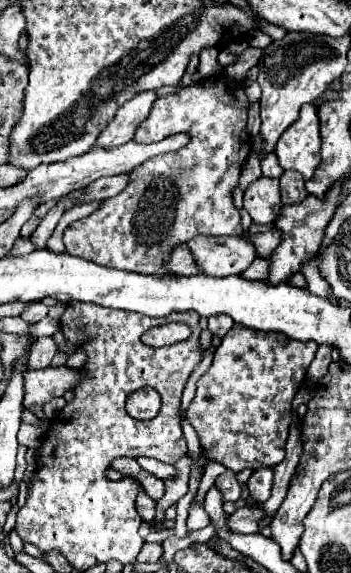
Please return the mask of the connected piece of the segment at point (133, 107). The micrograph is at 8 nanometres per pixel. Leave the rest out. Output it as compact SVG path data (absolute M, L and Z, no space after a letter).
M141 92L133 100L129 100L129 104L123 104L117 110L117 116L101 132L101 136L97 136L99 140L93 146L115 148L127 144L133 138L133 132L139 126L139 122L147 118L153 100L155 100L155 92Z

